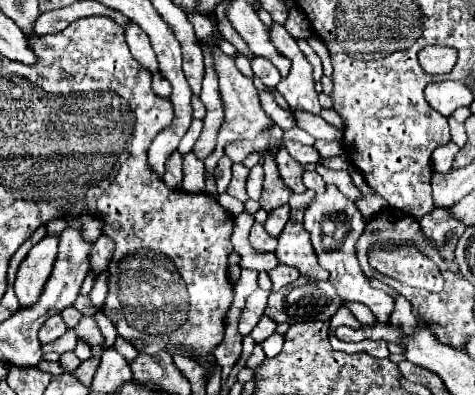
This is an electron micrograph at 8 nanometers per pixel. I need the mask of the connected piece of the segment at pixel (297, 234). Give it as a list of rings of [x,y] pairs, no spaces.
[[[292,194],[290,198],[290,208],[292,216],[278,236],[278,248],[276,248],[276,258],[280,264],[294,266],[302,276],[308,276],[312,280],[328,280],[328,272],[320,268],[316,252],[310,244],[310,236],[306,236],[306,230],[302,228],[302,216],[304,216],[304,206],[302,204],[304,194]]]

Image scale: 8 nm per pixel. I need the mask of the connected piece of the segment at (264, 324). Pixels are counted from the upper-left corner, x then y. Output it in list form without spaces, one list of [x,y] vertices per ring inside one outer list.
[[[262,316],[260,322],[254,326],[254,330],[250,332],[250,336],[256,340],[256,344],[260,344],[260,342],[264,342],[274,332],[276,332],[276,324],[268,316]]]

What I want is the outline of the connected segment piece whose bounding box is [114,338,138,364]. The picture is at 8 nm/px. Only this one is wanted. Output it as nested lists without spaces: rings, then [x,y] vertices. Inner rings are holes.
[[[116,338],[114,350],[116,350],[120,356],[124,356],[124,360],[126,360],[128,364],[132,364],[132,362],[134,362],[134,356],[138,356],[138,352],[134,352],[134,346],[132,346],[132,344],[126,344],[126,340],[122,340],[122,338]]]

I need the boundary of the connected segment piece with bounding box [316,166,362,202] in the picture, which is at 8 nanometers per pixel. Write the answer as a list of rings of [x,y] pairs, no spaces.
[[[317,166],[316,172],[324,178],[326,184],[334,184],[338,186],[338,190],[352,202],[360,200],[362,198],[362,192],[354,186],[350,174],[346,170],[328,170],[328,168],[322,168],[322,166]]]

